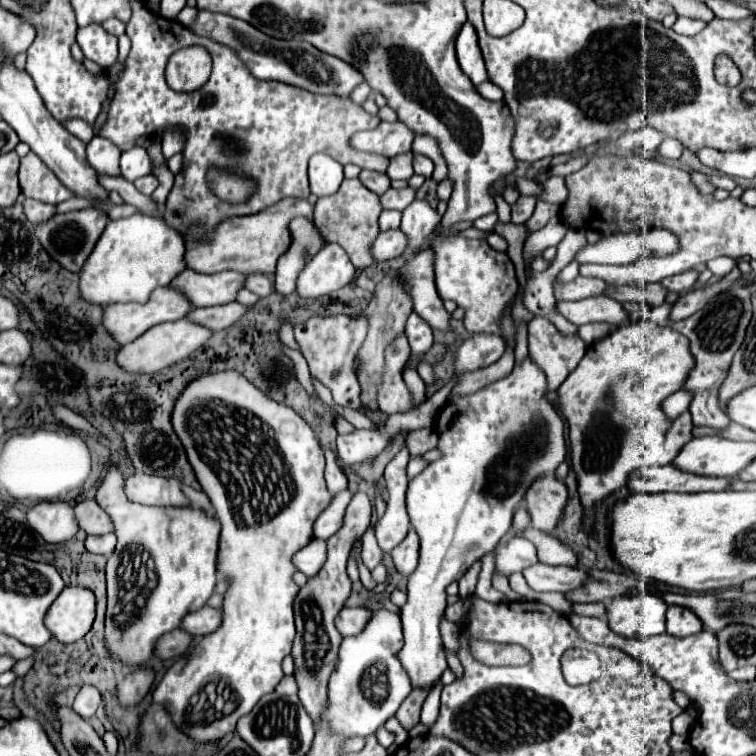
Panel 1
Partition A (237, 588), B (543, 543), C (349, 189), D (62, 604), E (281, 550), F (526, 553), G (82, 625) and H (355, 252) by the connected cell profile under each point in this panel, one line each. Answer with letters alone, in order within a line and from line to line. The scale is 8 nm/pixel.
A E
B
C H
D G
F

